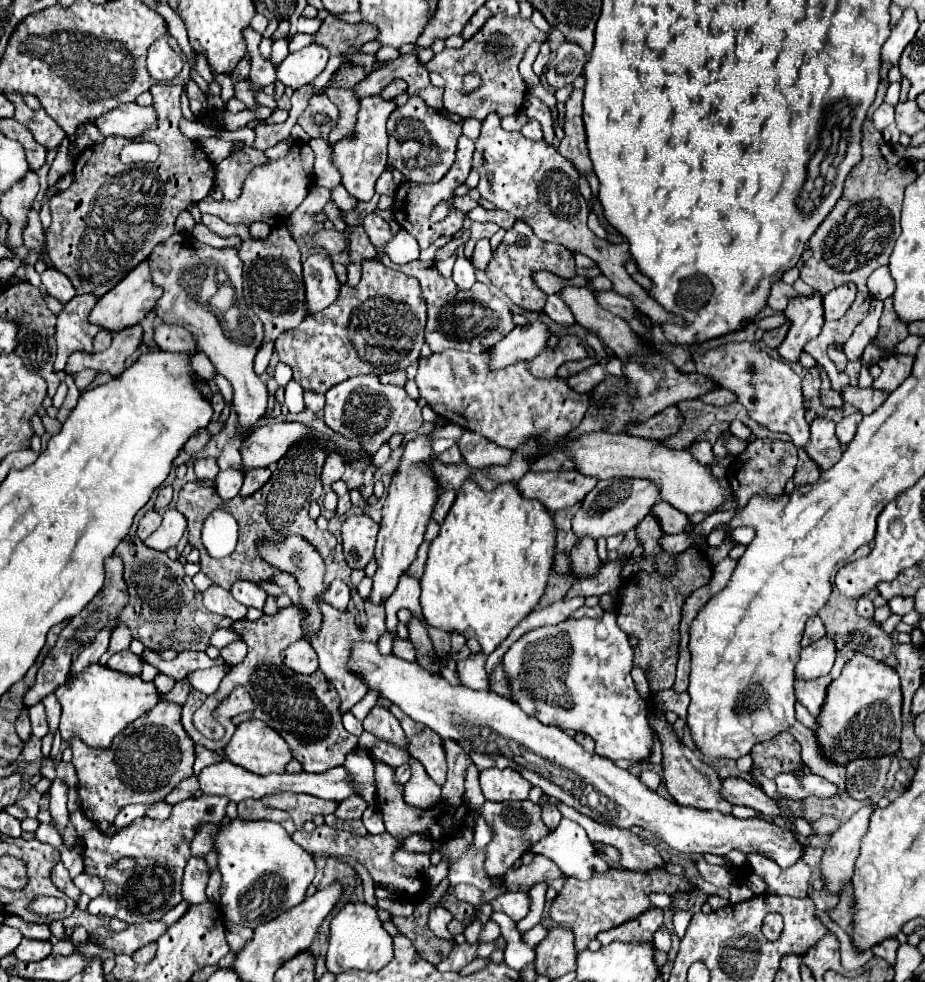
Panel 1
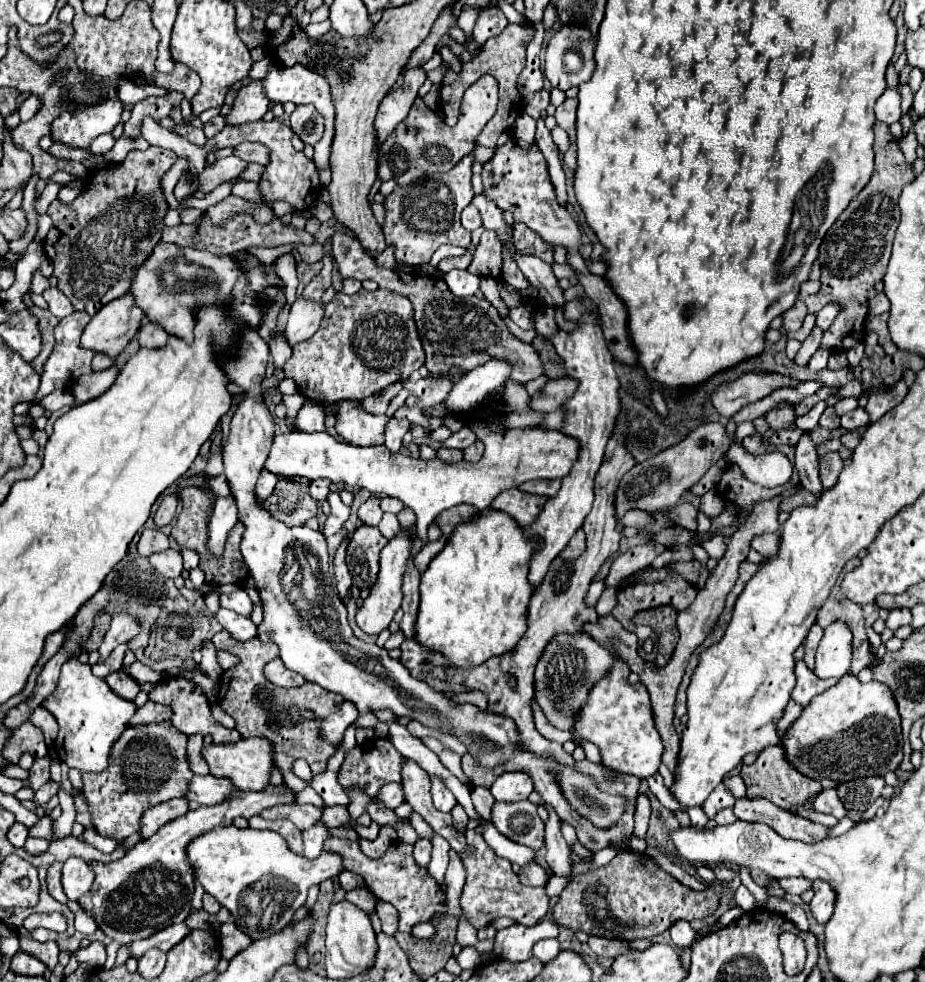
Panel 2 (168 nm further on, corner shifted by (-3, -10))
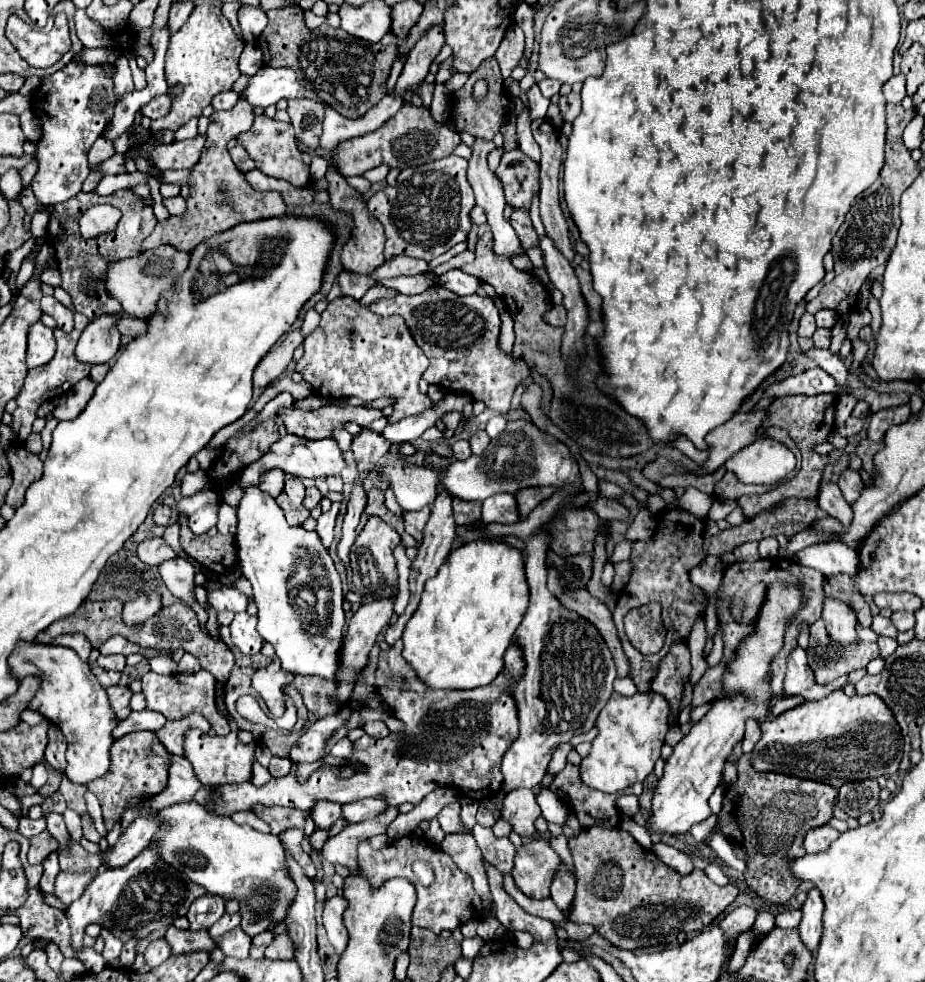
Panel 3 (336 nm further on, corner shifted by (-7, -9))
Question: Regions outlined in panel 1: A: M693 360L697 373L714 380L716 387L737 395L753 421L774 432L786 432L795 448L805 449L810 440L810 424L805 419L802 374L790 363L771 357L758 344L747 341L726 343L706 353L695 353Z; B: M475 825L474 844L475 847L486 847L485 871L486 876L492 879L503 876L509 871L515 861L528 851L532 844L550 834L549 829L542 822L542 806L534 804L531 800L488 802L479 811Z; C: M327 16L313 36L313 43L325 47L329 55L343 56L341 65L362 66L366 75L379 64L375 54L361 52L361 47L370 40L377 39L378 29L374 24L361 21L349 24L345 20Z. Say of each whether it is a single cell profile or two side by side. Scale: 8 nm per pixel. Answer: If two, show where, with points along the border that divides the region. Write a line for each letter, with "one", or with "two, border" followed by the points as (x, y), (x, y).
A: one
B: two, border (481, 811), (481, 815), (491, 826), (493, 833), (486, 847)
C: one

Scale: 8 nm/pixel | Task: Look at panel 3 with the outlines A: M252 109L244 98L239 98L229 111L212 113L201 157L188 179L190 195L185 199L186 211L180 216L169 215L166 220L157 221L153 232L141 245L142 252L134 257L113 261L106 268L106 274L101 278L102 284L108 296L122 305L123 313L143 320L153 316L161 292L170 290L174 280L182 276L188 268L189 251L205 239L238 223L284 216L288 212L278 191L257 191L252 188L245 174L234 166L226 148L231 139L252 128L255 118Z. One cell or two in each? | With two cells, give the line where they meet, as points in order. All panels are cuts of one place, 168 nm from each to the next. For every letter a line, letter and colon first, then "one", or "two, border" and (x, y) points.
A: two, border (142, 251), (161, 244), (169, 244), (179, 250), (188, 252)

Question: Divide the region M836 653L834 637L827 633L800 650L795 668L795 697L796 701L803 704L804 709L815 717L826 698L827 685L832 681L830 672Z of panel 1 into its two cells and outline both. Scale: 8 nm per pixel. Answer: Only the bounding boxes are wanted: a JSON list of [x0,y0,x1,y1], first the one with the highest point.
[[795,633,836,680],[794,674,832,716]]

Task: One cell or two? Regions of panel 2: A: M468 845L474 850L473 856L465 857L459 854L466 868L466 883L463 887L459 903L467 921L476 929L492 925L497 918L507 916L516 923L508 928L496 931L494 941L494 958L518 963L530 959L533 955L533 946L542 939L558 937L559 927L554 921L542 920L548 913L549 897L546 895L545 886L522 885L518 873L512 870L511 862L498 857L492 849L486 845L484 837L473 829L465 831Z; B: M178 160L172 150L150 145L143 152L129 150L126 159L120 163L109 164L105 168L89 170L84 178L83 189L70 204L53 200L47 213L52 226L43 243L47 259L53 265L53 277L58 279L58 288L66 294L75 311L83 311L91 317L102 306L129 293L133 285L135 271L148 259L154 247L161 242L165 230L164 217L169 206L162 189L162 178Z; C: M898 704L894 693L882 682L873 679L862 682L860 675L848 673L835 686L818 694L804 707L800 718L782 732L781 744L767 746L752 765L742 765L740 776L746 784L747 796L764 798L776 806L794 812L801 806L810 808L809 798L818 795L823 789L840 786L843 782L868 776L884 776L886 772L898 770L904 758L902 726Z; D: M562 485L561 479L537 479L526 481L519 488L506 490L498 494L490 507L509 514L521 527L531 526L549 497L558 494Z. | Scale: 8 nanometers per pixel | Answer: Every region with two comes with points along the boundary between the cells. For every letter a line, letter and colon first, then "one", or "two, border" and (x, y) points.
A: two, border (542, 920), (533, 925), (516, 923)
B: one
C: two, border (782, 744), (787, 761), (807, 777), (816, 780), (823, 788)
D: two, border (518, 489), (533, 493), (548, 497)

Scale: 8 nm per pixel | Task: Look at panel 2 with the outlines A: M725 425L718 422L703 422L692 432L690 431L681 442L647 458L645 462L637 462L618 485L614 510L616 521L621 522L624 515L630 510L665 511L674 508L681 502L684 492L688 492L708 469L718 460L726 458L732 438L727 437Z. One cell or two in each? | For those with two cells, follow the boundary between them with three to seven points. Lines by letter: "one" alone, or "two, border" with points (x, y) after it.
A: one

